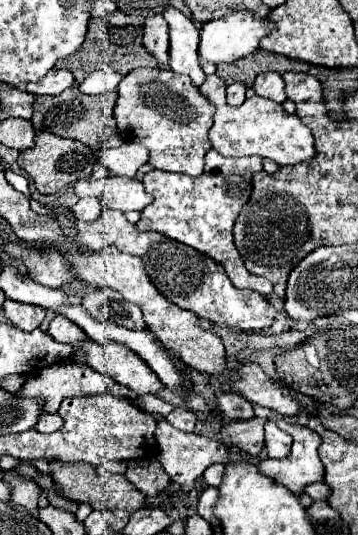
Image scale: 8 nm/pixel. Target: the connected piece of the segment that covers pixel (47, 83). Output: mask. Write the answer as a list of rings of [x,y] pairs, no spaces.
[[[49,70],[49,74],[45,74],[39,82],[31,82],[27,84],[27,92],[33,94],[33,96],[43,96],[43,94],[49,94],[49,96],[57,96],[61,94],[65,88],[69,88],[73,84],[73,74],[69,70]]]

